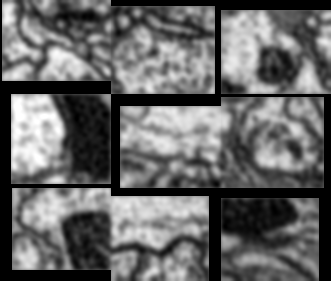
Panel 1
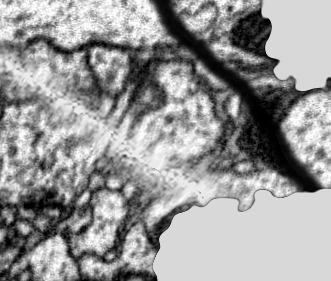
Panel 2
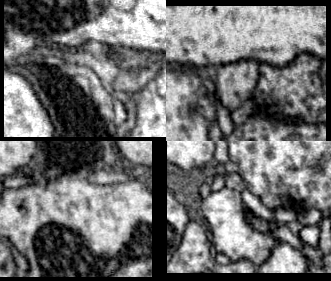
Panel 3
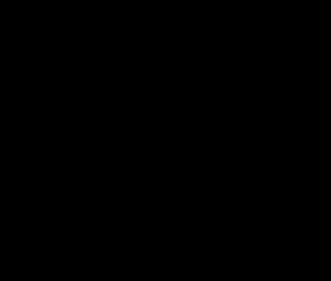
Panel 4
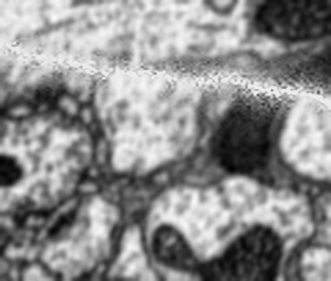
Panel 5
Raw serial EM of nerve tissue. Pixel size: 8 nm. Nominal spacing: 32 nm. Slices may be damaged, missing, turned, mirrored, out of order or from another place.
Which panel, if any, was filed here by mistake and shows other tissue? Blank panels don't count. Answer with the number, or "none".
none

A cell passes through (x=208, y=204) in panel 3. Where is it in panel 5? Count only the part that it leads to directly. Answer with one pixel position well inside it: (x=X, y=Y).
(x=70, y=254)

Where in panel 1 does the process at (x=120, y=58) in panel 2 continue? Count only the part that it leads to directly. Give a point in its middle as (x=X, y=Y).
(x=118, y=268)

